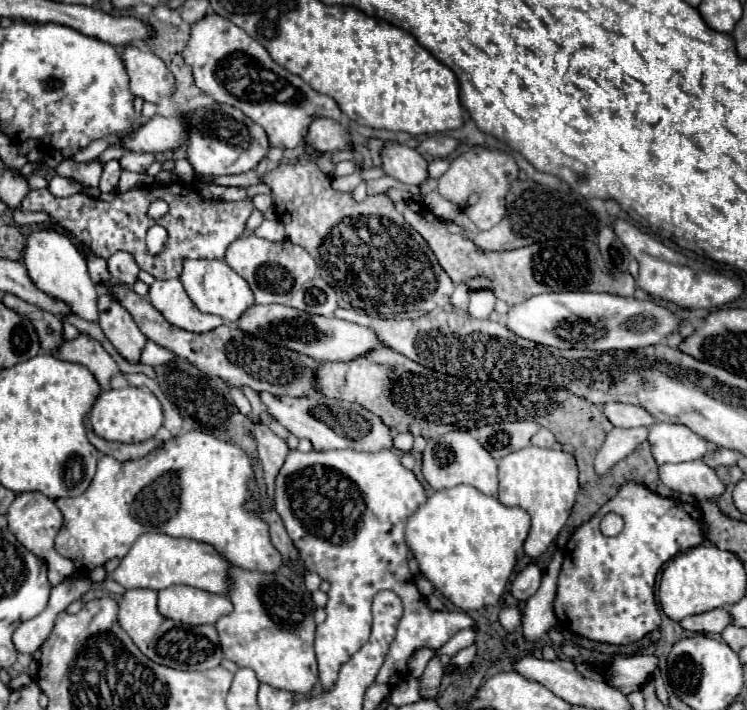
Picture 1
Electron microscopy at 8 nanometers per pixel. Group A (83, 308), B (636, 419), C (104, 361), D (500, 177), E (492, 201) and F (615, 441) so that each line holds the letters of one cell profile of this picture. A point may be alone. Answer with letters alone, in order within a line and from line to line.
A
B
C
D E
F

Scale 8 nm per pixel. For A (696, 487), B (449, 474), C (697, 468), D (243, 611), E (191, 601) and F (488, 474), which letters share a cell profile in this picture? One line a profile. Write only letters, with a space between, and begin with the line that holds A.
A C
B F
D
E

